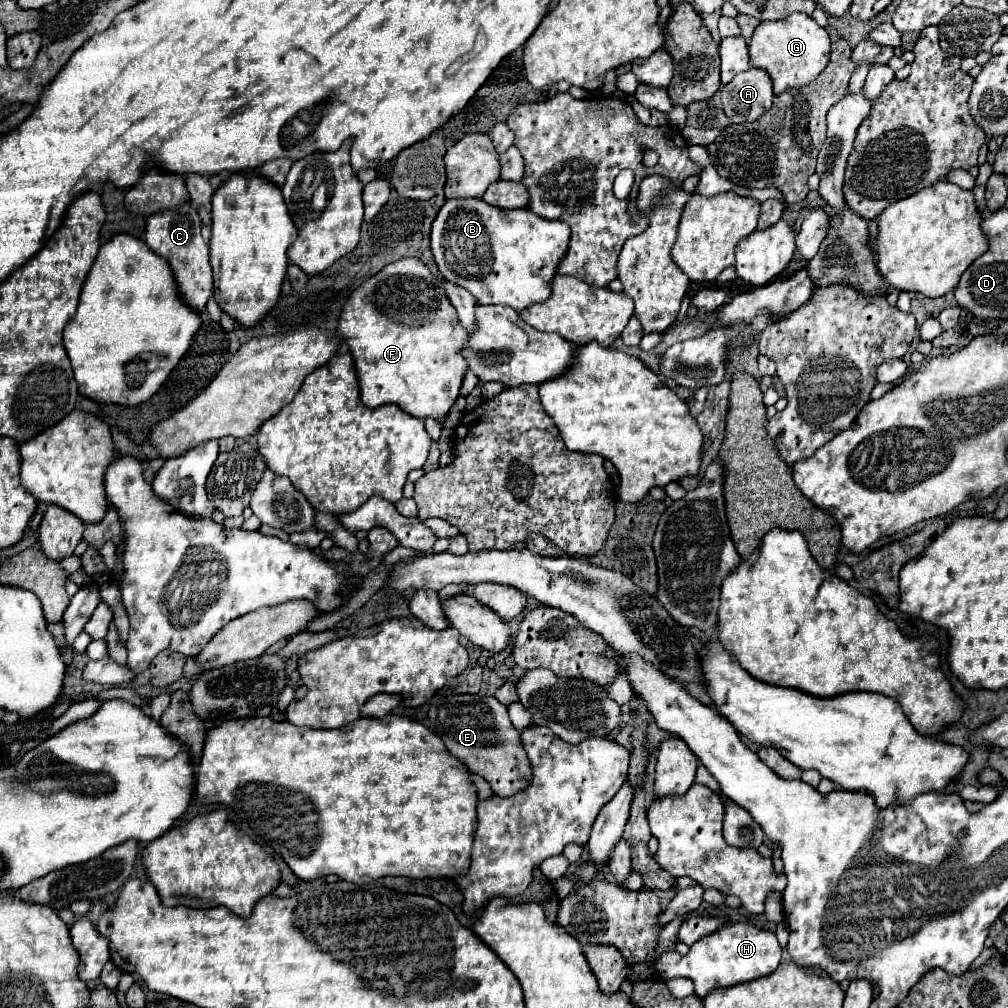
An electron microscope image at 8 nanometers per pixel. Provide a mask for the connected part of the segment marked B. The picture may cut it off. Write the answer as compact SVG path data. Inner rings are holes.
M459 198L447 200L437 212L431 226L431 252L441 276L469 290L479 304L501 304L519 312L549 298L549 280L555 274L559 260L567 252L569 236L571 230L565 222L545 220L533 214L529 208L501 210L497 206L489 206L481 198Z

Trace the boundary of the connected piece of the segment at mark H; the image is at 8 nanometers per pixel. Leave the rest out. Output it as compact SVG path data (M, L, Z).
M727 922L717 932L697 940L685 956L678 956L675 950L663 954L655 964L655 972L659 978L673 978L673 976L691 978L695 982L695 994L703 998L713 988L733 986L767 976L769 972L777 970L779 962L781 962L781 946L773 932L757 928L749 922Z

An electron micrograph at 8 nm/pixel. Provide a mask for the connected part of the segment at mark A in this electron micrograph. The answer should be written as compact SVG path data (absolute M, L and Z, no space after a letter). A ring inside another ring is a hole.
M759 68L737 74L721 88L721 102L727 118L733 124L757 120L763 112L769 110L773 102L769 74Z

